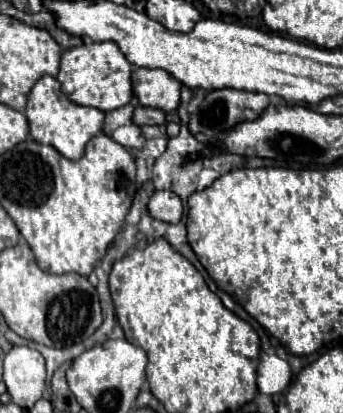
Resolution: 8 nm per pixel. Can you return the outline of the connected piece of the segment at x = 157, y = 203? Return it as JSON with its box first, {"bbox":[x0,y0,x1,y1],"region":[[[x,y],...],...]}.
{"bbox":[147,190,183,224],"region":[[[165,190],[165,192],[155,192],[147,204],[149,214],[155,220],[161,222],[169,222],[169,224],[177,224],[183,216],[183,206],[181,200],[177,198],[177,194]]]}

